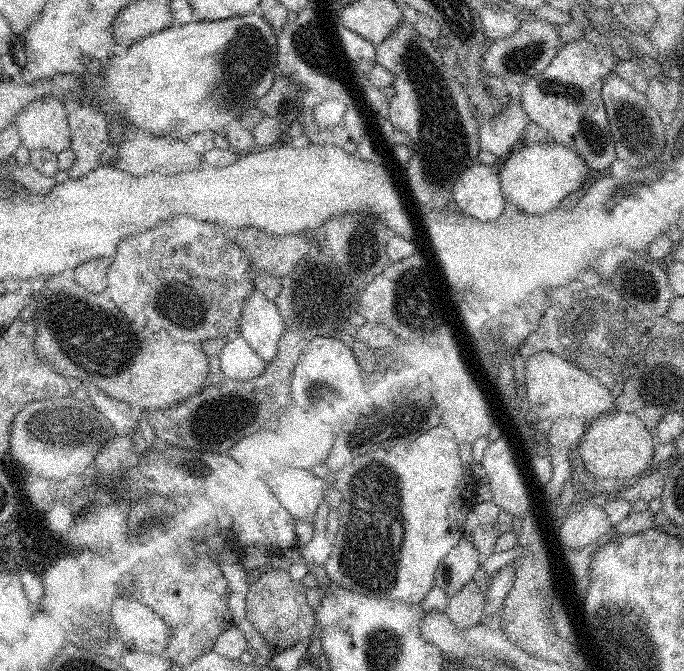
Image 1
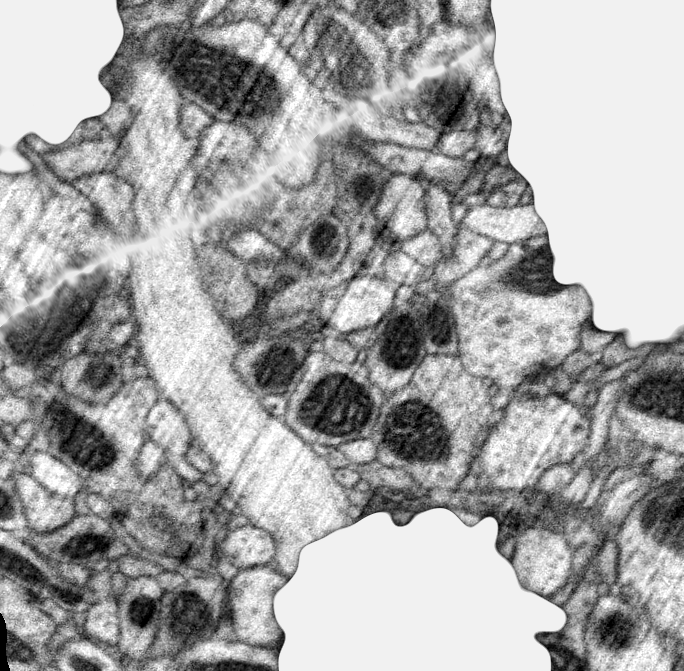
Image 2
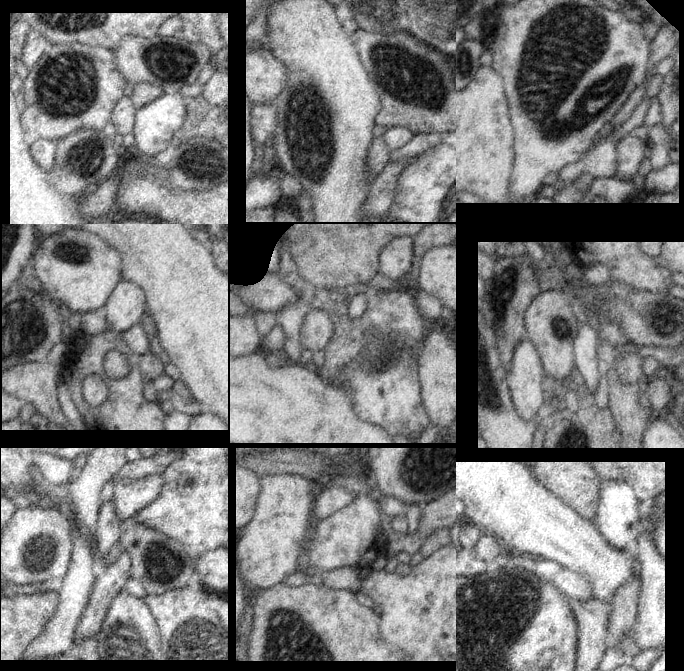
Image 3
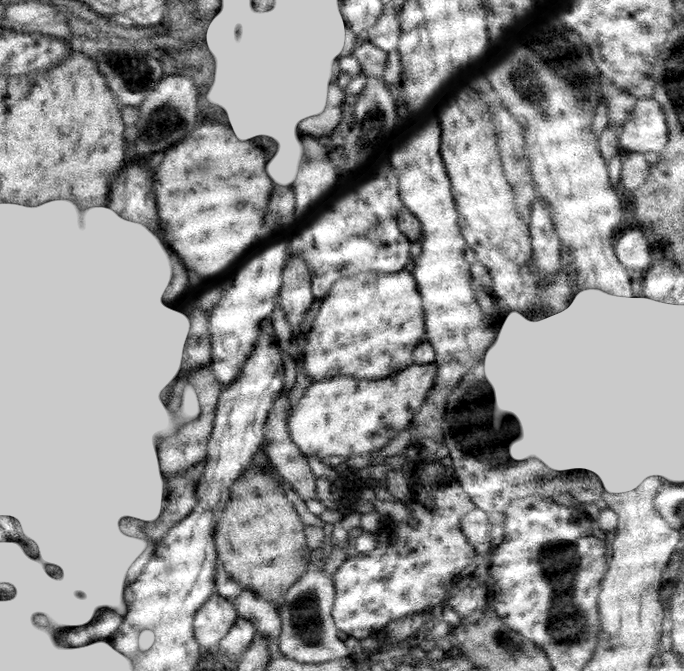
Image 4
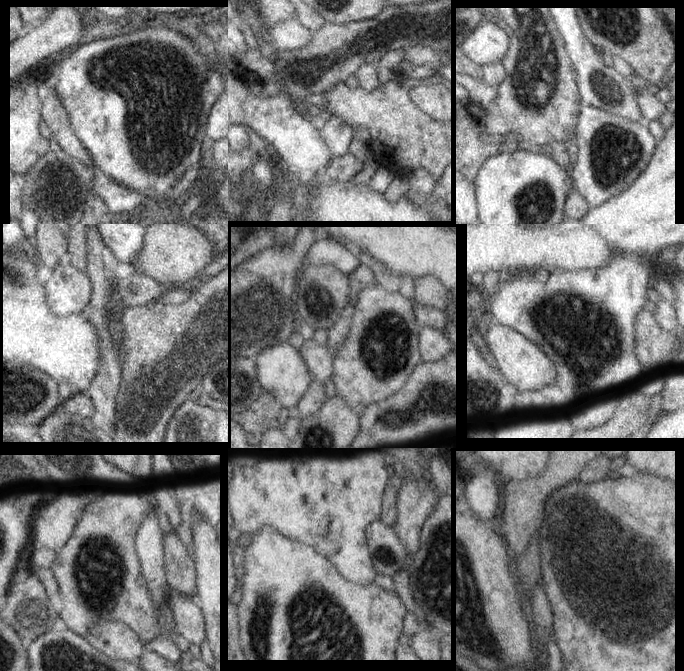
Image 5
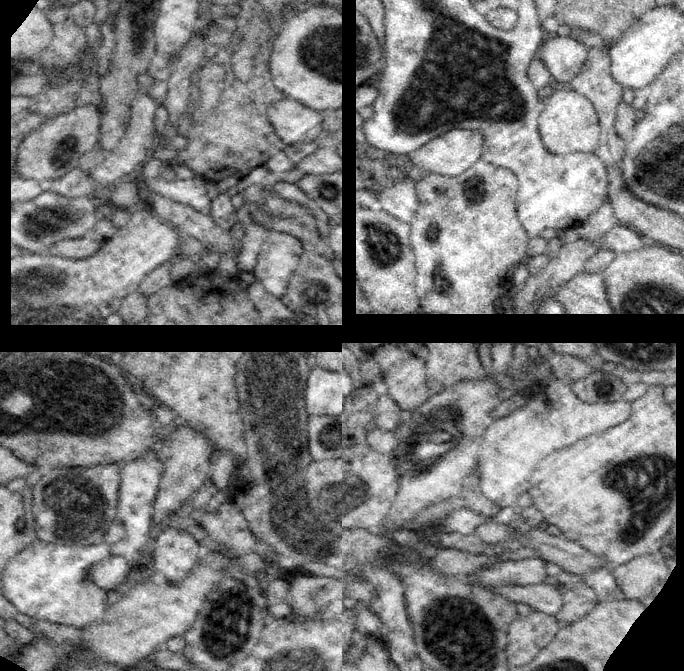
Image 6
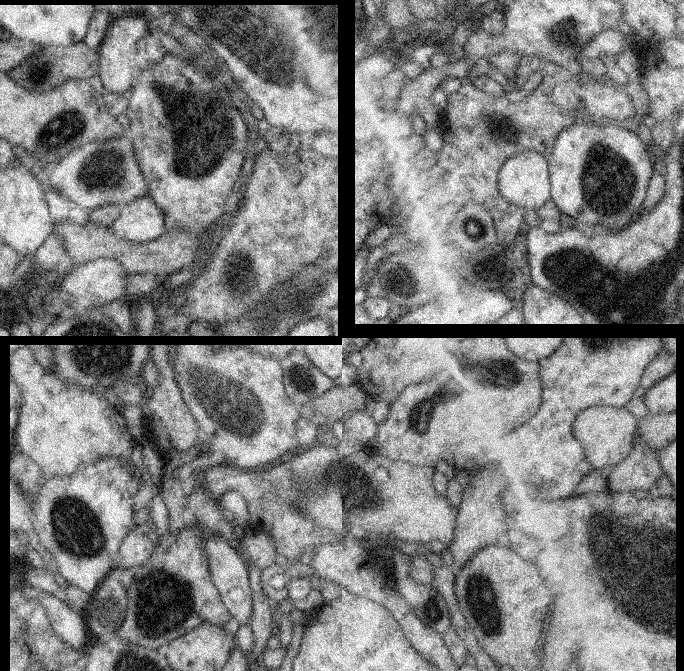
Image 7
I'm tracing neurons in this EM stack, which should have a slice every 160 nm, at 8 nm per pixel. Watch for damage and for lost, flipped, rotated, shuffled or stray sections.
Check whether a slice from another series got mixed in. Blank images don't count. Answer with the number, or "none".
4

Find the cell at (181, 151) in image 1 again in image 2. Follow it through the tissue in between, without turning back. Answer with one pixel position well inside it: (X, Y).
(113, 197)

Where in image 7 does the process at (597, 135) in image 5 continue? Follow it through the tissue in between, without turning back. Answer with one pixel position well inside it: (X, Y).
(626, 286)

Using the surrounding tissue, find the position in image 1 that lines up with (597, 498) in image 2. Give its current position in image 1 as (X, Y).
(567, 527)

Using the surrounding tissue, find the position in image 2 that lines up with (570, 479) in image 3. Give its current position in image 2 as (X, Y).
(224, 268)

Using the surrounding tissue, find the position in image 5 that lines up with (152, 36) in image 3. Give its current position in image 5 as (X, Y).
(353, 437)

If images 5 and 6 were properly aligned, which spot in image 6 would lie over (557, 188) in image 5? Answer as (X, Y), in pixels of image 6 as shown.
(327, 20)

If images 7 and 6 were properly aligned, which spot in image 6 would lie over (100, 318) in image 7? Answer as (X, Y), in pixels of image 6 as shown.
(208, 578)

